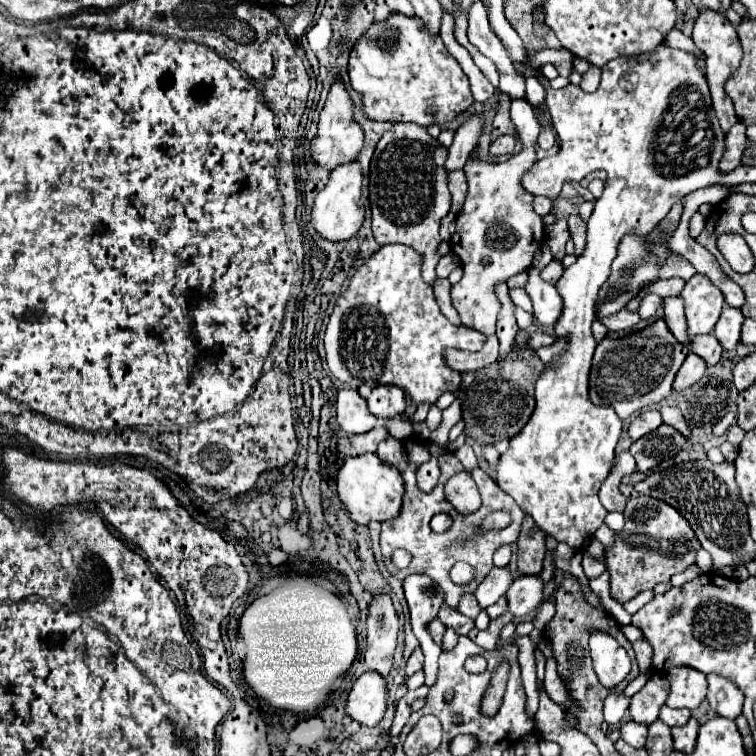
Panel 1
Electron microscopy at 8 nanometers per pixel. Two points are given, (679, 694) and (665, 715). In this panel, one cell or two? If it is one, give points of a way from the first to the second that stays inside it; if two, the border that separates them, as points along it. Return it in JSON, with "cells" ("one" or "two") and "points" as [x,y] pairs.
{"cells":"two","points":[[666,703],[668,706],[670,706],[670,708],[673,709],[687,708],[691,711]]}

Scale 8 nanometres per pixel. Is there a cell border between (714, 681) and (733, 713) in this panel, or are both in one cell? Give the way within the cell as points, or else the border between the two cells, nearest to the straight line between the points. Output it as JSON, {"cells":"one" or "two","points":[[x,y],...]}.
{"cells":"one","points":[[730,693]]}

